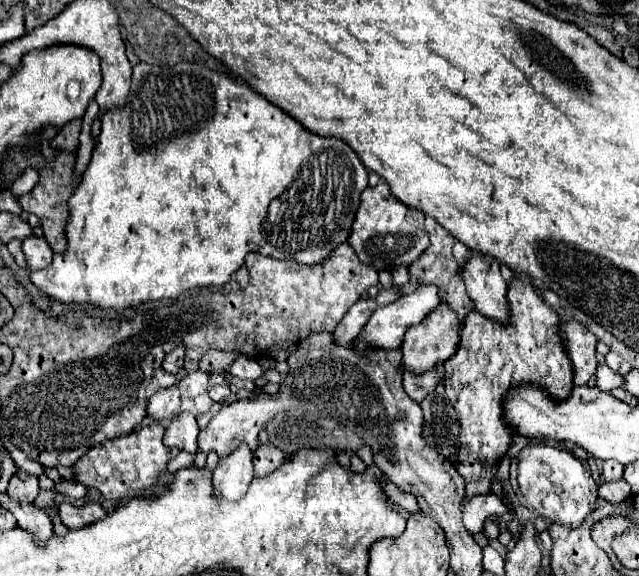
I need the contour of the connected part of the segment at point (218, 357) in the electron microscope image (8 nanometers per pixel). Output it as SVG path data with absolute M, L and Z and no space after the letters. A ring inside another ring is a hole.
M210 350L202 356L200 360L200 370L206 374L212 372L228 372L230 364L236 360L238 354L230 354L230 352L220 352L220 350Z

